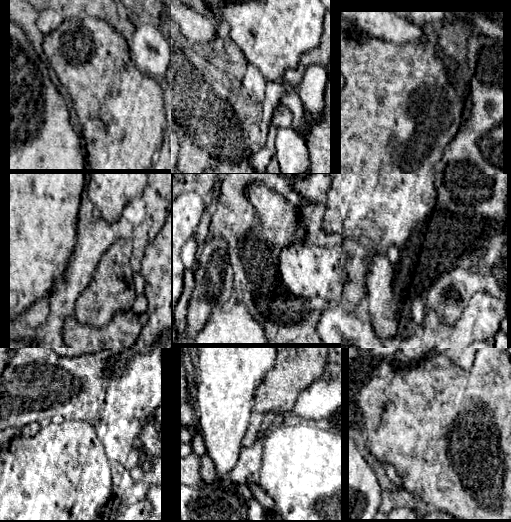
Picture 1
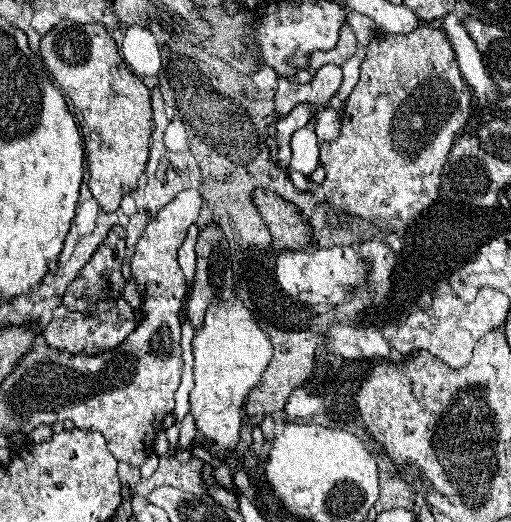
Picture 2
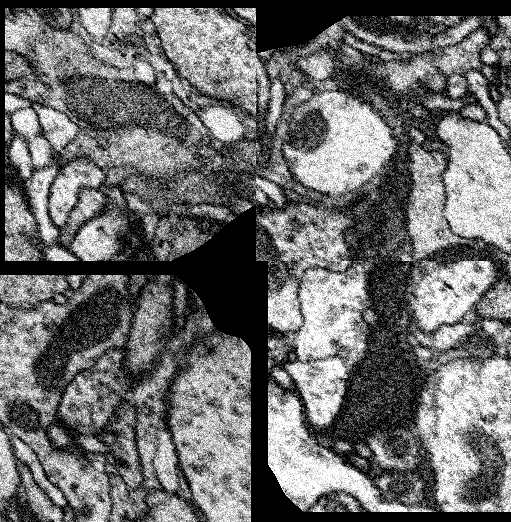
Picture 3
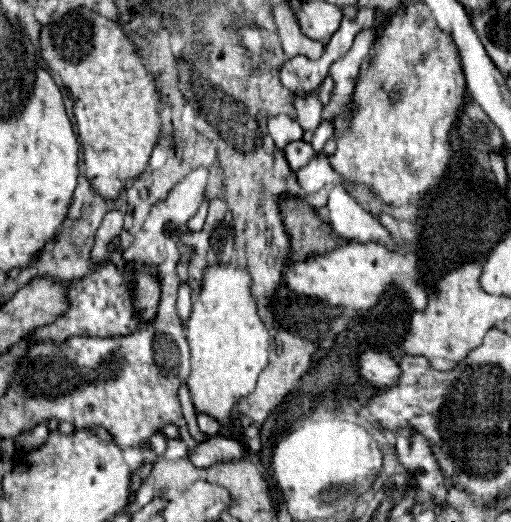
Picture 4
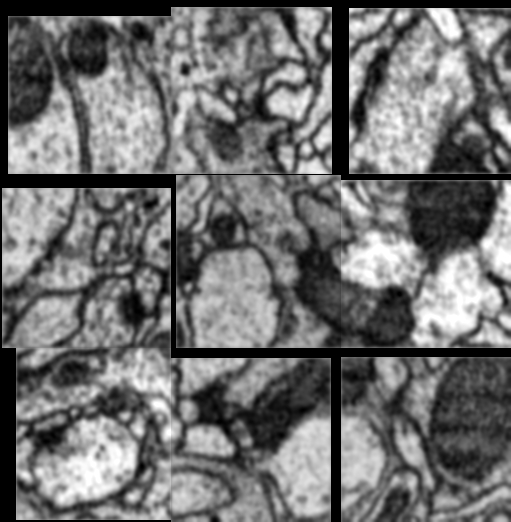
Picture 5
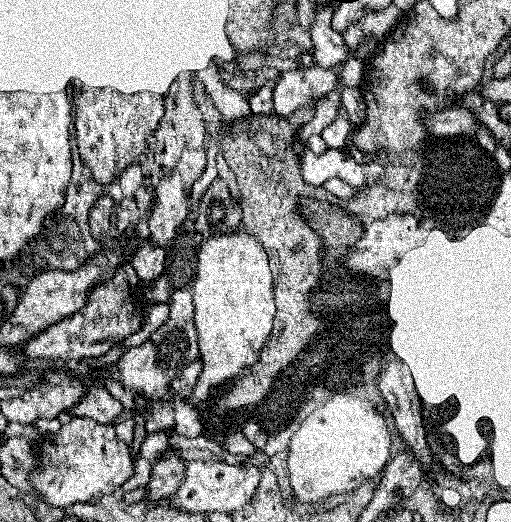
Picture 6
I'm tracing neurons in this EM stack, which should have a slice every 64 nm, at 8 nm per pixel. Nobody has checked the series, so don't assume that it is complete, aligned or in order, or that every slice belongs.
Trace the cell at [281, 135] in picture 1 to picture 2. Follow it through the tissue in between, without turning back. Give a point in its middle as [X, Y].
[305, 160]

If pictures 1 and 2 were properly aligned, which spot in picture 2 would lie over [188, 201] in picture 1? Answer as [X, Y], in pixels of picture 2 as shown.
[186, 203]

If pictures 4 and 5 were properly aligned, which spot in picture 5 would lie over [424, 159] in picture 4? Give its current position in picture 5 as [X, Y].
[424, 166]

